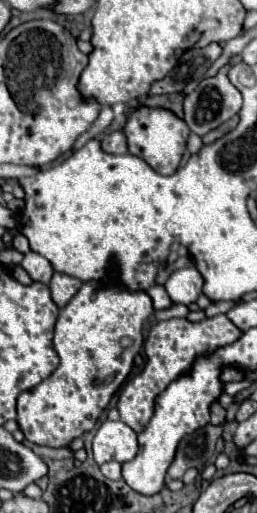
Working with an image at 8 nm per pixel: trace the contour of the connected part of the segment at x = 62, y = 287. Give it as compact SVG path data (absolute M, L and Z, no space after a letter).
M56 272L52 276L52 282L50 282L50 290L52 290L52 300L60 306L64 306L82 286L82 280L74 278L74 276L68 276L68 274L62 274L62 272Z

